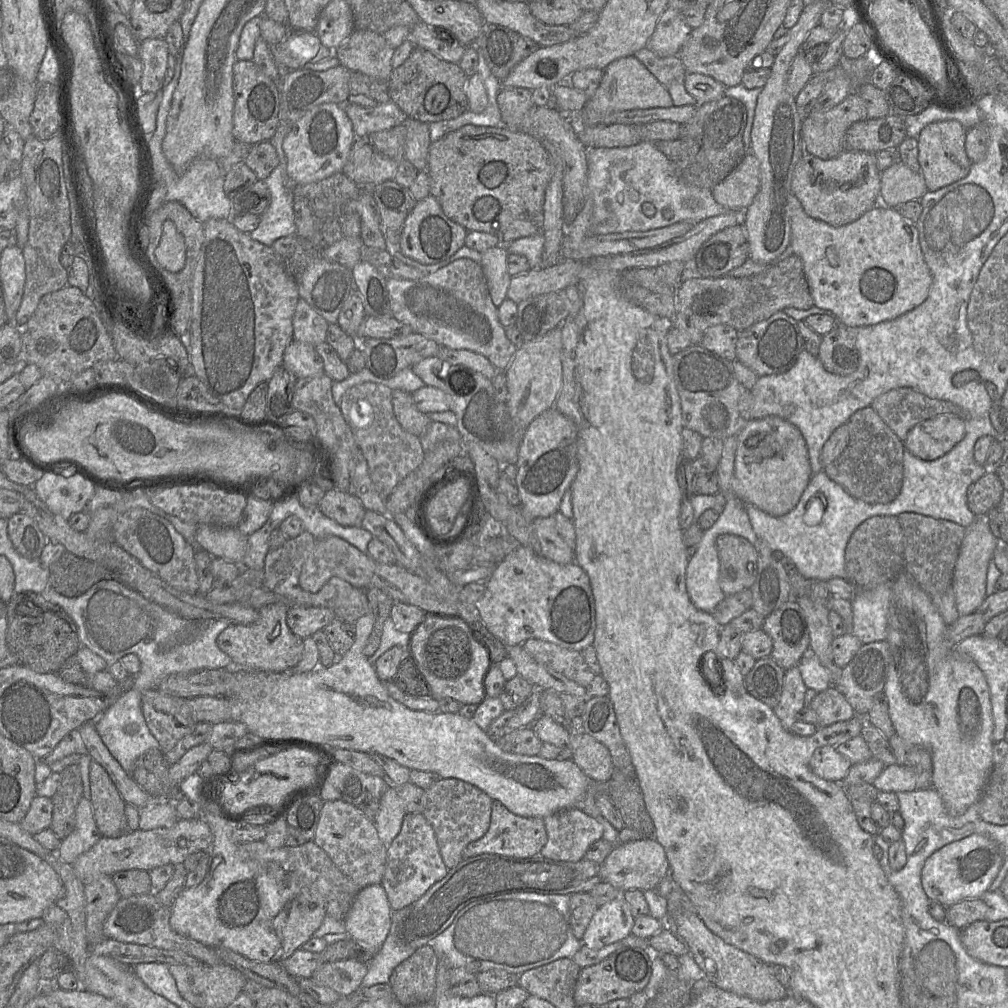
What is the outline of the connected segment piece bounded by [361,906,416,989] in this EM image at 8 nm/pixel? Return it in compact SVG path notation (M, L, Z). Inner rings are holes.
M410 906L392 910L389 933L380 950L368 964L368 972L363 979L361 989L376 984L388 984L393 970L416 951L399 938L399 926L409 913Z

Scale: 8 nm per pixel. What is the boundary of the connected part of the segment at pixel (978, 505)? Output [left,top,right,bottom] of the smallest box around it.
[967,470,1002,517]

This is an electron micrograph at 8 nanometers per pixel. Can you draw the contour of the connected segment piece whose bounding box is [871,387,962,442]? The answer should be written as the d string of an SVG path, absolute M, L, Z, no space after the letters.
M900 387L888 390L881 394L871 404L871 407L877 412L887 426L902 440L906 439L908 432L921 421L932 418L940 414L962 414L961 410L952 402L930 398L912 388Z

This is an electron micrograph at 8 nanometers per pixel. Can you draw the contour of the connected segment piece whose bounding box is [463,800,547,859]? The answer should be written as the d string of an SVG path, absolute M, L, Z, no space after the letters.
M493 800L491 820L486 834L466 846L463 851L464 859L481 854L496 854L511 858L529 858L539 855L547 842L547 832L543 818L521 817L510 812L499 801Z

